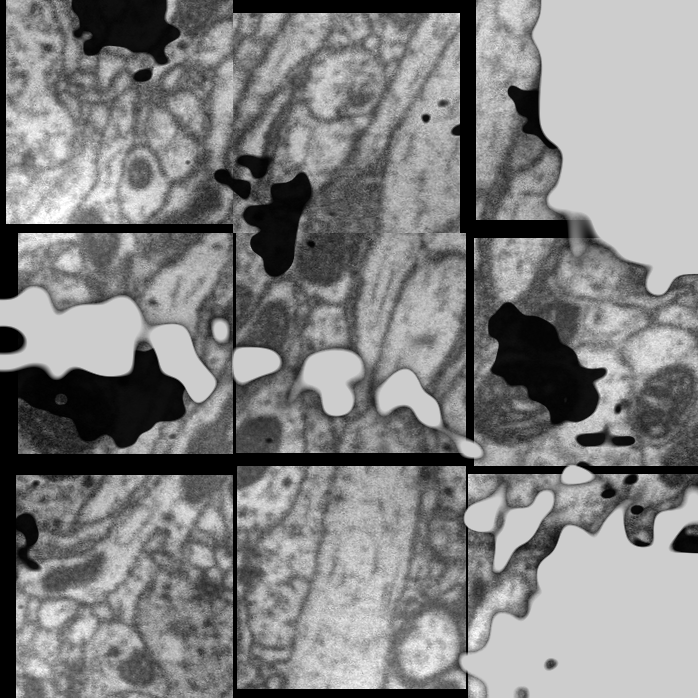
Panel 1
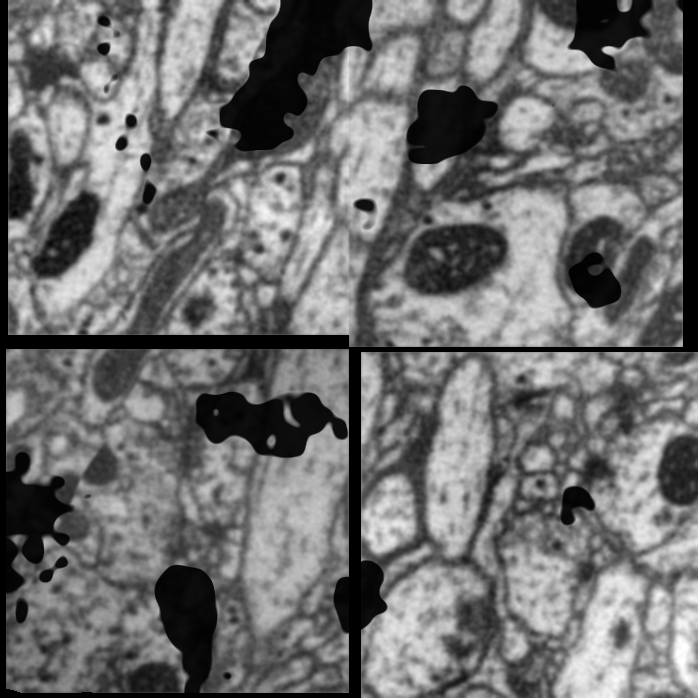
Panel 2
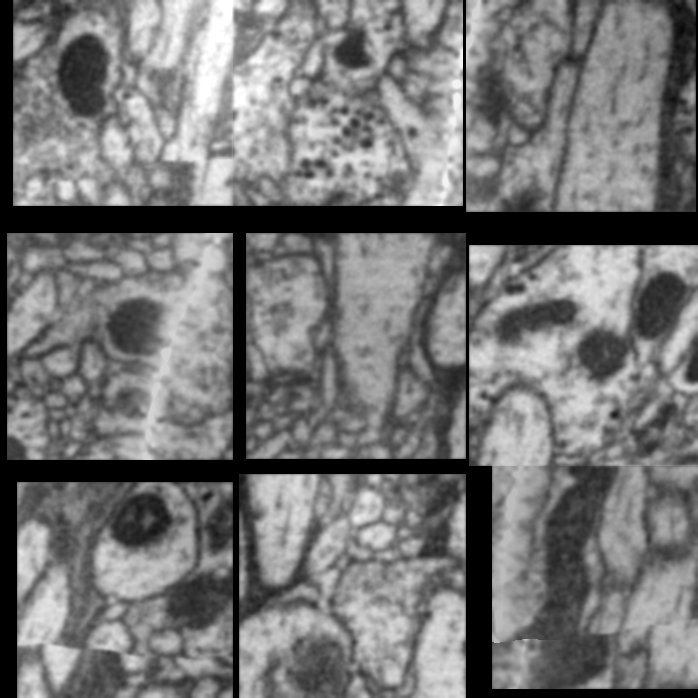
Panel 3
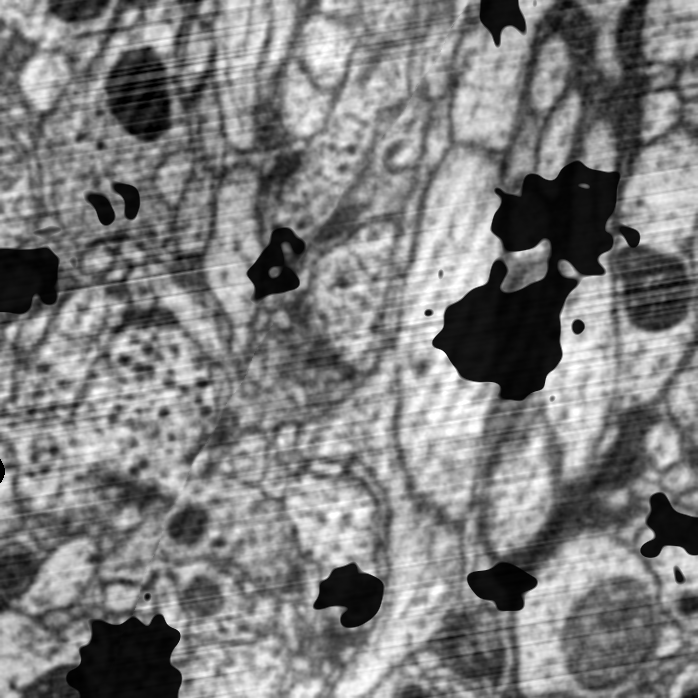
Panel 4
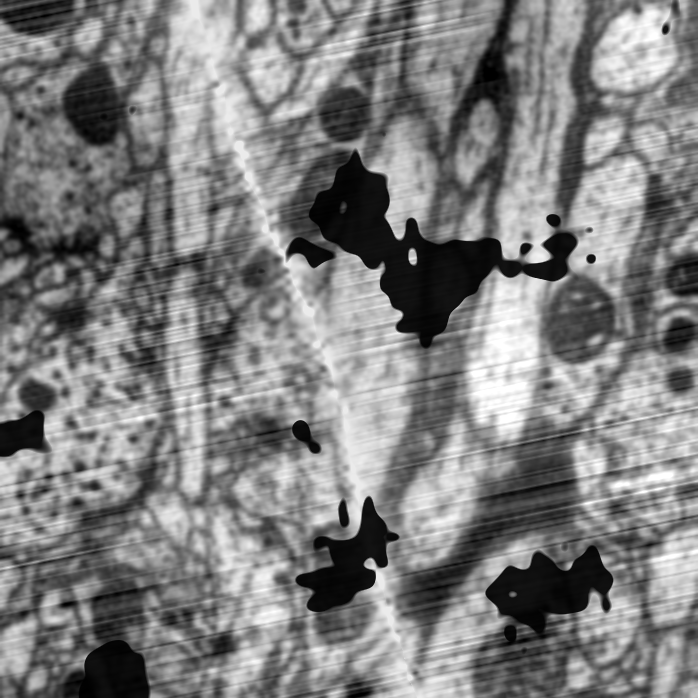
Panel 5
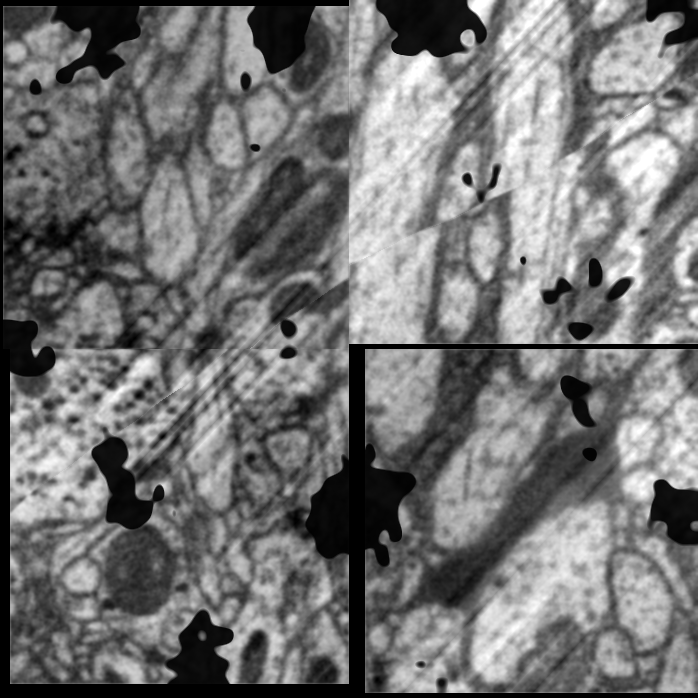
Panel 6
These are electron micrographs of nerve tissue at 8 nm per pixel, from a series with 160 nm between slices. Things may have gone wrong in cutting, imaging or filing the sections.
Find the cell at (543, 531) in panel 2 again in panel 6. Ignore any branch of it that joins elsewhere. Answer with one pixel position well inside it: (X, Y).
(643, 605)

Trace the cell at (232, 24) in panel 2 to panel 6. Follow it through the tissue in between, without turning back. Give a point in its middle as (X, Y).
(225, 141)

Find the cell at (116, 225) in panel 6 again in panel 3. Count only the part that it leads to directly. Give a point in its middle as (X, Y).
(117, 152)

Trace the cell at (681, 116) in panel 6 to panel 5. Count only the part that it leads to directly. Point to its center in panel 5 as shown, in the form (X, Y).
(650, 141)

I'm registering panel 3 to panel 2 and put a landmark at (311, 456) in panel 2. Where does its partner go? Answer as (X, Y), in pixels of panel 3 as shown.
(376, 294)

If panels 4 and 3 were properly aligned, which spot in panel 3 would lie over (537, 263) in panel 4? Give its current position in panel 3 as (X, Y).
(484, 308)

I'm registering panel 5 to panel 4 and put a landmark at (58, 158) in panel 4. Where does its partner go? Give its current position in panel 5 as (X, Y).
(8, 165)

